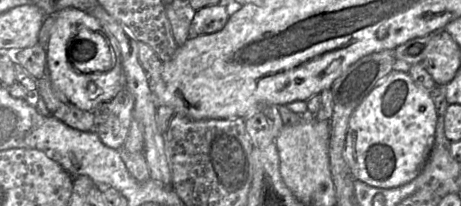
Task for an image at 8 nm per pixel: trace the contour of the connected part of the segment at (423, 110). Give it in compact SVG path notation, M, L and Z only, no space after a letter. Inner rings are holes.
M392 71L353 111L345 140L344 160L355 179L375 188L391 189L414 180L427 162L435 141L437 114L430 91L416 85L407 73Z

